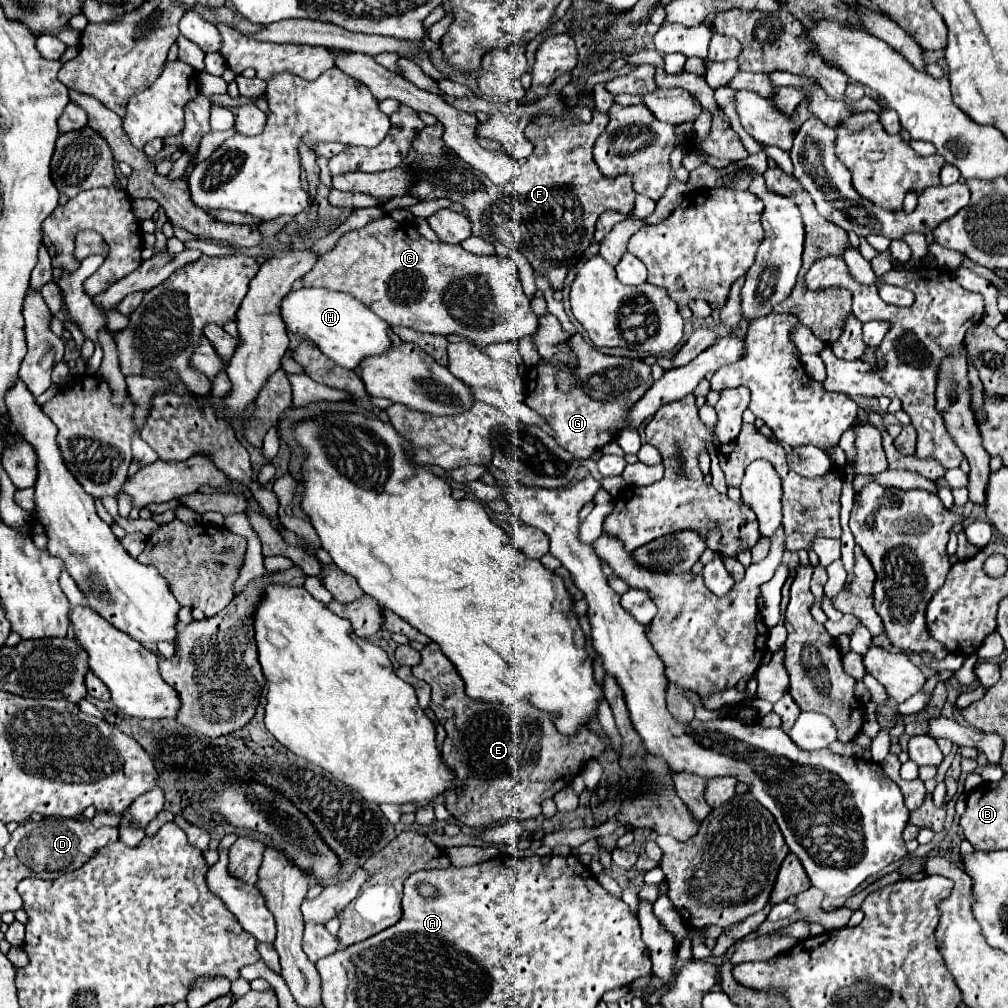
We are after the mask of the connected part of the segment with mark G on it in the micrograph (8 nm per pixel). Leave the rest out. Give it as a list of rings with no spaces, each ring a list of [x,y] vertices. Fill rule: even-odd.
[[[570,346],[578,370],[578,382],[572,390],[562,392],[556,384],[558,368],[550,360],[540,360],[526,374],[526,406],[538,412],[554,432],[558,446],[568,450],[574,458],[586,460],[596,448],[612,440],[612,432],[624,426],[624,418],[650,388],[650,366],[638,358],[618,358],[598,352],[594,346]]]

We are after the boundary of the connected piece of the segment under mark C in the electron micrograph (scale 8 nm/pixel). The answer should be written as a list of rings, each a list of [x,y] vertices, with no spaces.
[[[392,216],[372,220],[360,230],[348,232],[336,242],[334,250],[326,252],[318,264],[304,276],[304,286],[330,288],[348,292],[362,300],[374,314],[390,326],[408,326],[428,334],[462,334],[476,344],[490,342],[518,342],[520,338],[538,330],[536,314],[530,310],[528,296],[522,288],[522,278],[510,258],[476,255],[466,252],[460,244],[436,244],[426,240],[418,228],[408,222],[396,222]]]

